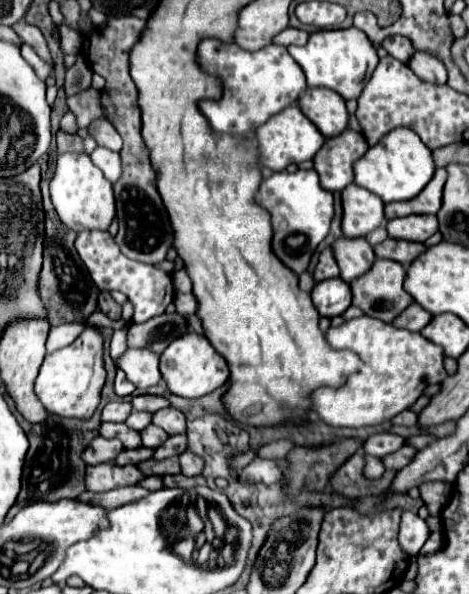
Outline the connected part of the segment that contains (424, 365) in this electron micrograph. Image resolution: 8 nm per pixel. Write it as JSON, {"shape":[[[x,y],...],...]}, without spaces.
{"shape":[[[363,315],[357,319],[349,319],[339,327],[329,327],[325,339],[335,349],[351,349],[361,357],[361,369],[351,373],[341,387],[319,387],[309,397],[311,413],[331,427],[367,427],[389,421],[397,413],[409,409],[429,383],[441,383],[447,377],[447,371],[443,367],[443,349],[439,345],[431,343],[421,333],[399,329],[391,323],[383,323],[373,317]]]}

